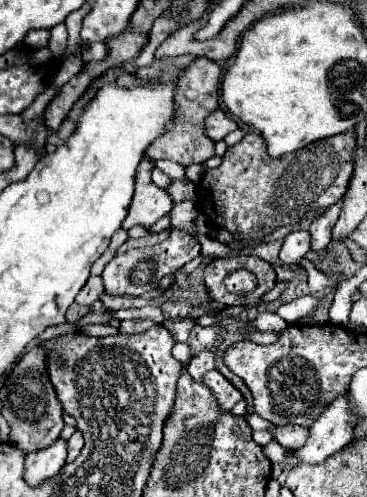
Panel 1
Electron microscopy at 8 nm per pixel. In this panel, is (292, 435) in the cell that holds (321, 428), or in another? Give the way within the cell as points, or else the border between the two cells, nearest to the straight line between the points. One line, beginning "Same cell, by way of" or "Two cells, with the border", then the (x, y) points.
Two cells, with the border (288, 451), (303, 447), (303, 444), (306, 444), (309, 435), (308, 427)

